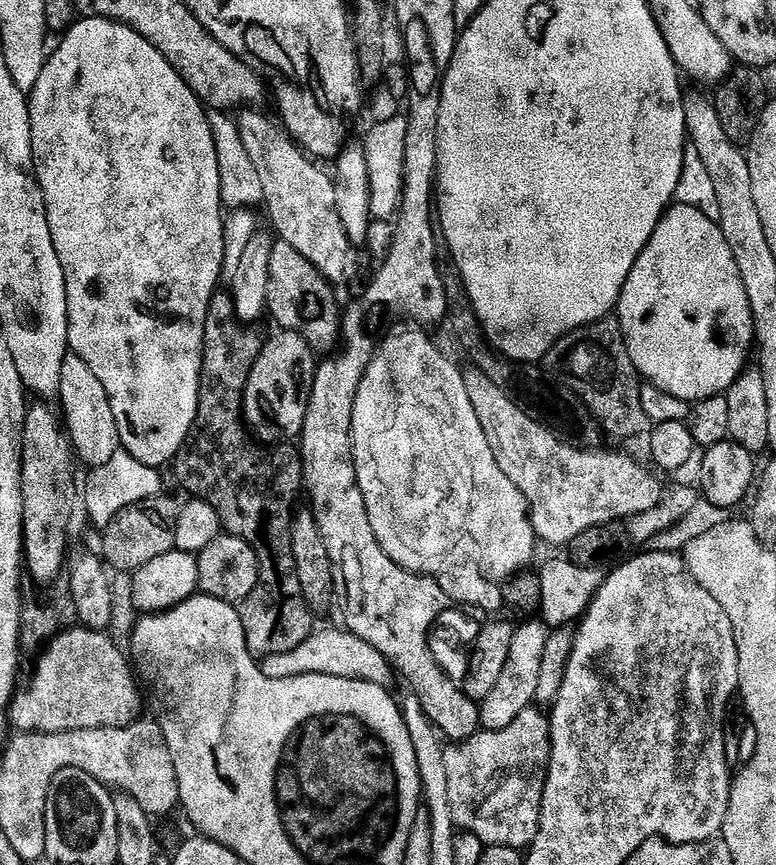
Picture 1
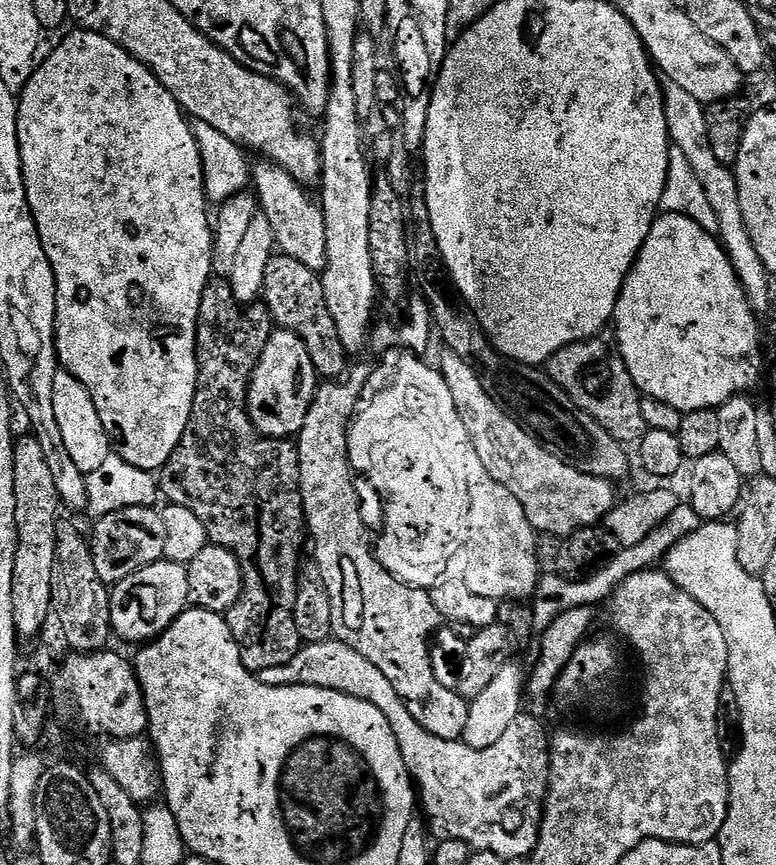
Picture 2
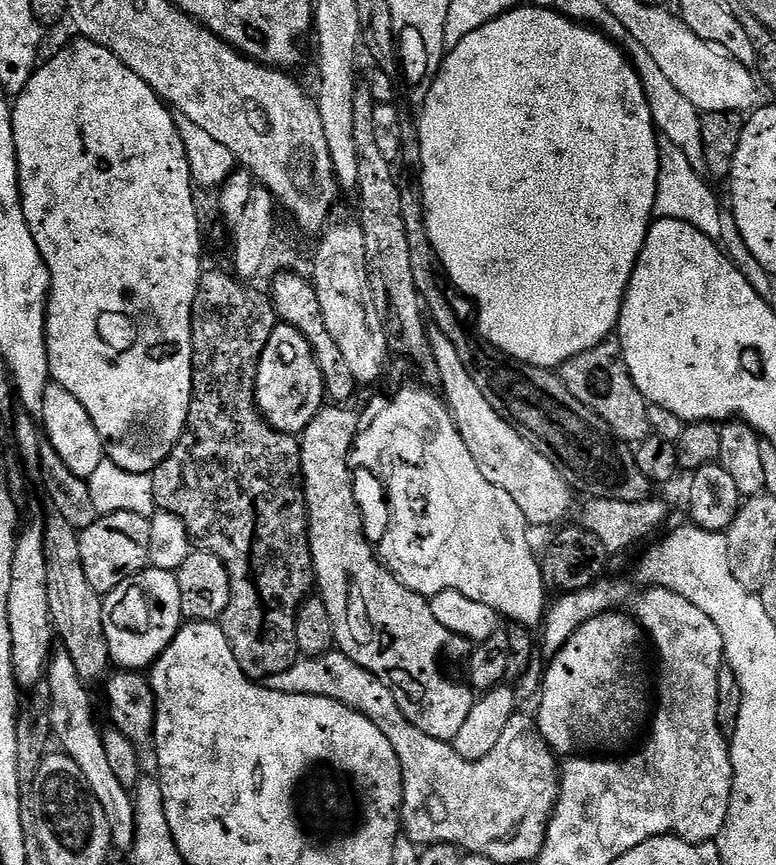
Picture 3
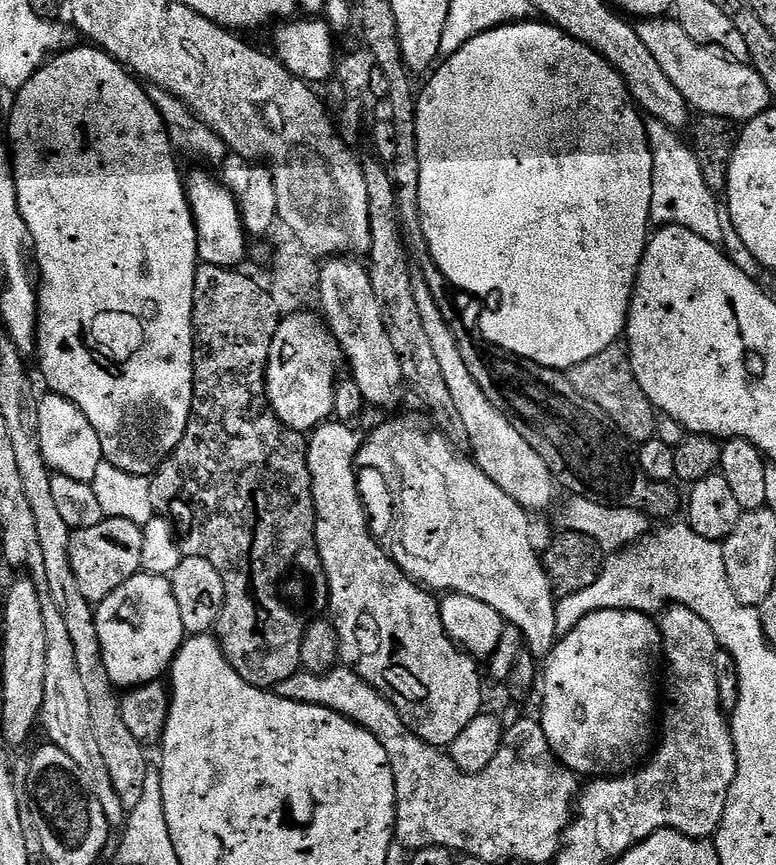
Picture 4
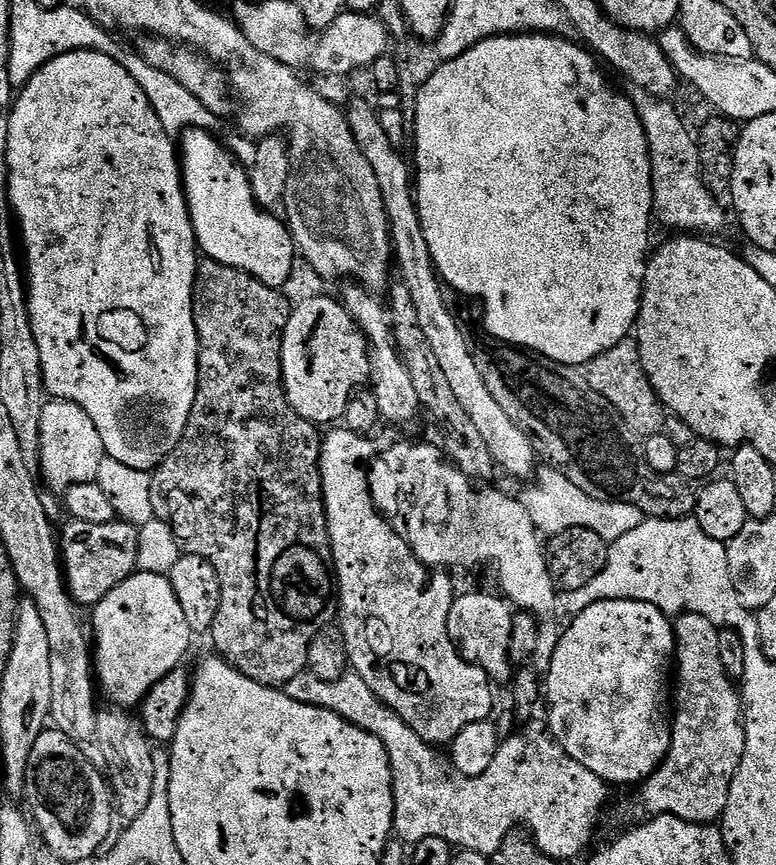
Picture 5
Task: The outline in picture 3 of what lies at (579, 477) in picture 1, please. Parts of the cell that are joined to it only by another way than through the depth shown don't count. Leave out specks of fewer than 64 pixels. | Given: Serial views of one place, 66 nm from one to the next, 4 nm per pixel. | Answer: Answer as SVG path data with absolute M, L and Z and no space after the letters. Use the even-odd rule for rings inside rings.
M435 330L429 331L428 337L432 343L432 359L434 369L440 375L439 387L442 395L452 412L454 422L470 450L474 454L474 462L478 462L478 470L486 478L486 482L494 482L498 490L506 490L514 502L518 502L518 510L528 519L529 525L560 524L568 516L572 508L572 488L569 477L555 462L546 458L536 449L535 444L504 419L490 402L486 402L482 390L474 386L474 378L462 366L462 358L458 358L458 350L454 350L454 342L446 338L446 334Z

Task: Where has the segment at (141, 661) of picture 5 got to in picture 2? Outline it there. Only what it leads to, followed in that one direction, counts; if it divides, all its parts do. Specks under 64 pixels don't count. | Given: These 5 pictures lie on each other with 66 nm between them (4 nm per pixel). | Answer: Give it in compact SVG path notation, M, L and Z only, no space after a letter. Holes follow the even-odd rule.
M167 558L127 576L111 589L112 631L124 640L151 642L173 624L190 604L188 569Z

